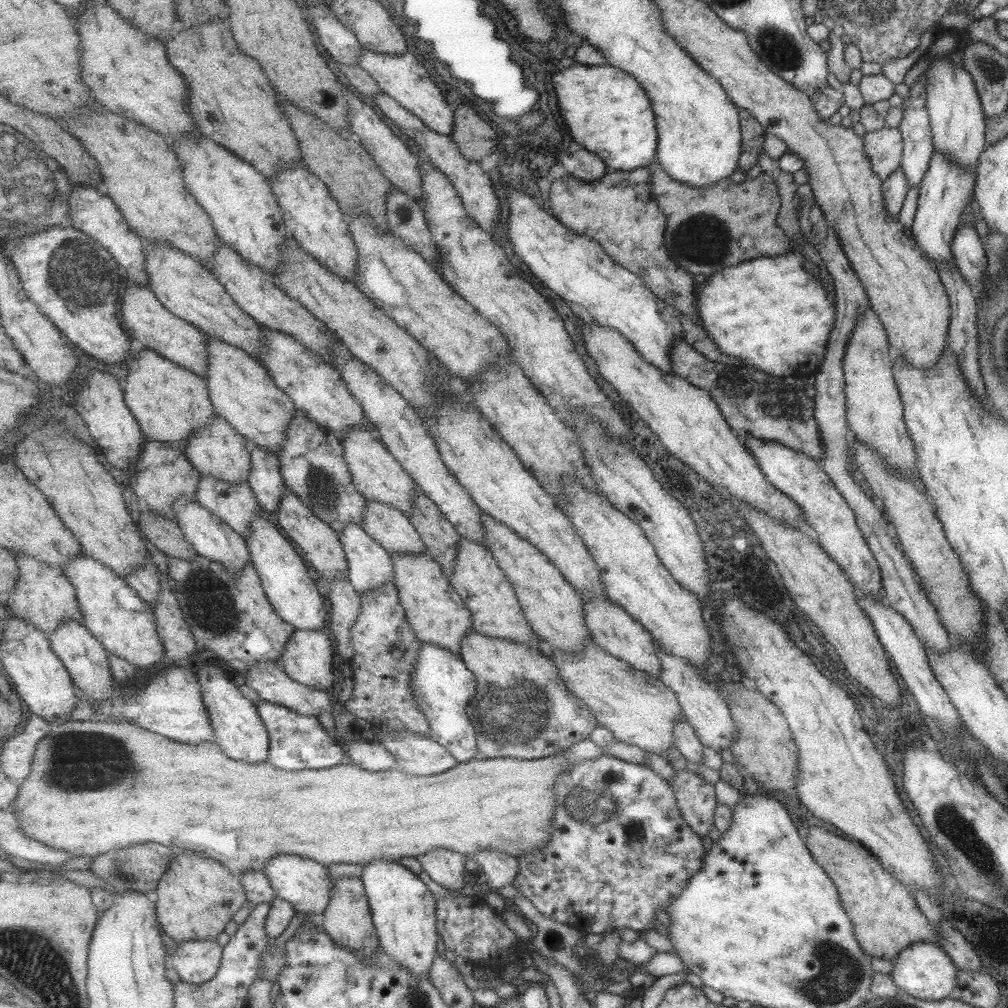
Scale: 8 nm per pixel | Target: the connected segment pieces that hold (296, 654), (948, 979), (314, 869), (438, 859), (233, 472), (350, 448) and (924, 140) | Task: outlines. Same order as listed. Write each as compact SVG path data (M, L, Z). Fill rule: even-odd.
M297 630L283 658L288 674L316 690L328 692L336 686L336 648L330 630Z
M918 942L908 945L900 951L900 955L894 959L896 965L890 978L903 993L916 999L926 1001L940 1001L950 997L956 987L957 967L944 952L944 949L930 942Z
M283 854L272 859L265 871L271 876L278 896L295 904L299 912L324 915L328 910L336 880L330 876L330 868L326 864L306 856Z
M440 848L418 858L429 876L450 890L462 890L469 885L466 882L466 864L471 857L464 853Z
M217 414L208 426L204 426L189 442L187 454L192 464L200 469L203 477L216 477L233 484L246 485L252 479L253 452L247 438L236 430L230 420Z
M365 424L353 426L343 443L356 488L368 500L380 500L384 504L400 509L410 517L414 513L414 500L416 500L416 489L418 489L417 481L412 477L412 473L404 468L395 453L387 447L387 444L384 444L378 431L372 432Z
M922 80L910 87L910 96L904 100L902 121L897 128L903 138L900 167L911 187L920 186L935 148L933 146L929 112L926 108L926 89Z

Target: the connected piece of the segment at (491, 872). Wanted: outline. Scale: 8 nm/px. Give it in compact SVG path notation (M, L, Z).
M487 848L479 852L474 860L484 870L488 877L487 887L493 891L514 885L521 871L520 859L501 850Z

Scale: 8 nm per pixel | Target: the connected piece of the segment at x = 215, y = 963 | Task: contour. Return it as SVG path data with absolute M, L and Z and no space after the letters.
M189 940L178 943L176 952L168 954L167 964L179 973L182 981L204 985L219 975L224 956L225 946L218 940Z

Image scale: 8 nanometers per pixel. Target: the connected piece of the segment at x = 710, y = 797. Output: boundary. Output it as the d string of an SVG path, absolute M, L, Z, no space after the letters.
M688 768L668 781L674 789L678 806L688 826L708 842L710 828L715 824L715 808L718 805L714 784Z

